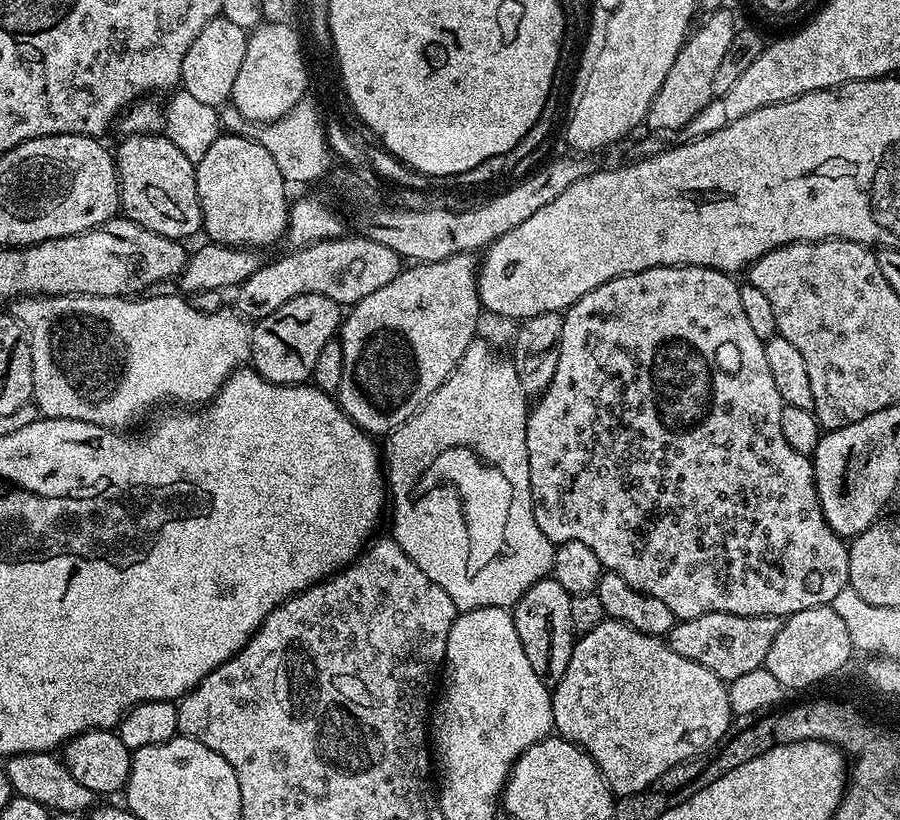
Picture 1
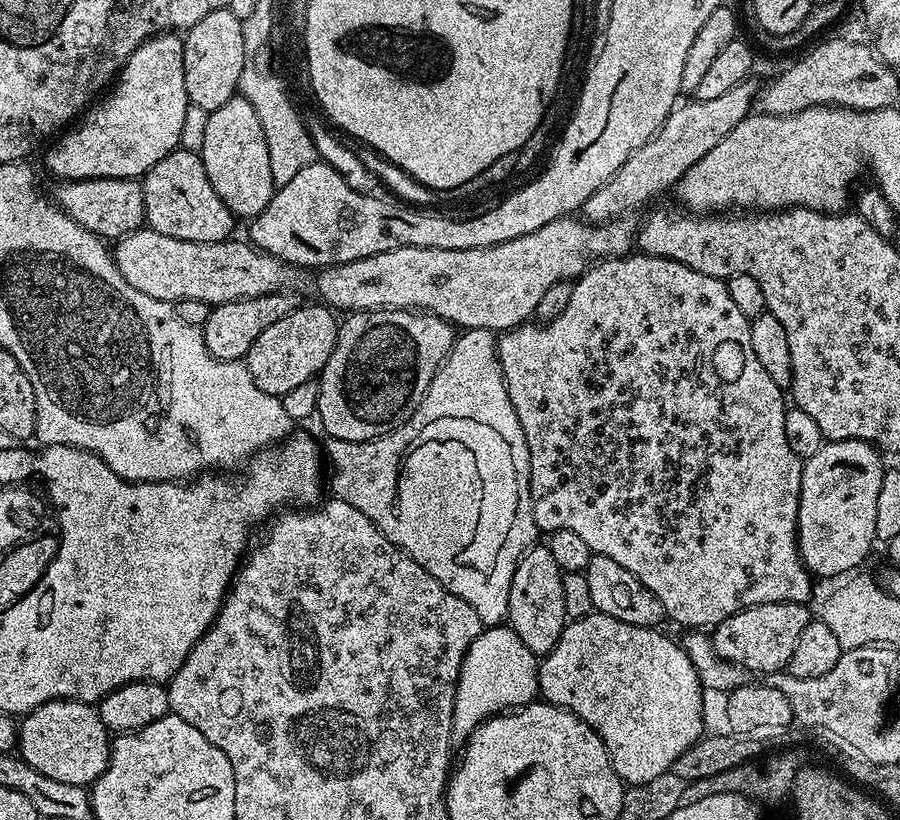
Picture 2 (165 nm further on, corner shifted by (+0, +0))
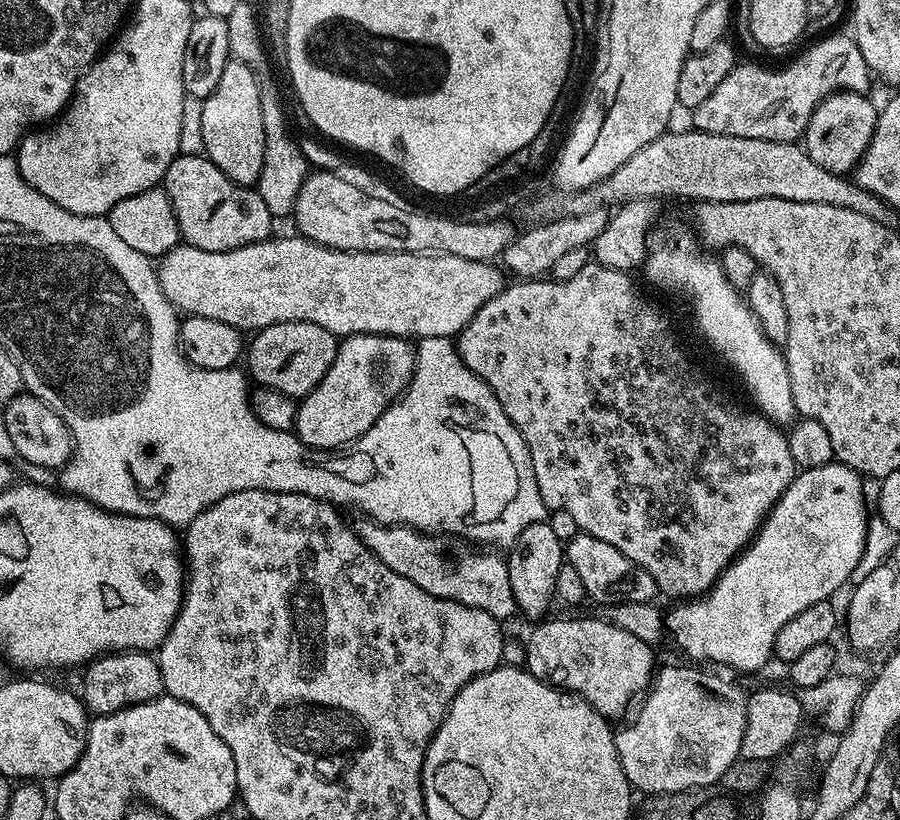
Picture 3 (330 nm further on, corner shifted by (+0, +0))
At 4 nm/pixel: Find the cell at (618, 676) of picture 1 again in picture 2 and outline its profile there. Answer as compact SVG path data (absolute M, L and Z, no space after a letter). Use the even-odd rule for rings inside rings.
M593 611L590 616L583 616L577 620L568 620L564 625L562 634L558 638L558 642L554 646L554 650L550 650L539 661L538 671L536 673L536 683L538 692L547 703L564 708L568 712L574 713L578 718L582 718L582 722L586 722L586 726L590 726L598 734L598 738L602 738L602 742L606 746L606 754L610 758L610 766L614 766L614 774L618 774L618 778L625 785L645 784L653 778L658 778L662 773L669 771L672 763L692 744L696 743L705 735L704 729L704 696L705 689L702 687L698 674L694 670L694 666L690 662L690 658L684 652L683 647L679 643L676 644L668 636L663 636L663 631L655 628L643 628L642 626L630 626L630 622L618 622L618 618L610 618L606 614Z

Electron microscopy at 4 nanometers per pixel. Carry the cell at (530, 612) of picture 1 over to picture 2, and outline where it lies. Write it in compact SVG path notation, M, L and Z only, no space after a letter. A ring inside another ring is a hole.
M533 546L525 552L524 557L518 562L514 570L514 582L510 582L510 602L508 603L507 627L522 638L522 646L530 650L533 656L543 658L558 642L564 625L568 620L566 605L562 602L562 578L564 573L560 571L558 562L554 562L554 554L546 546Z

